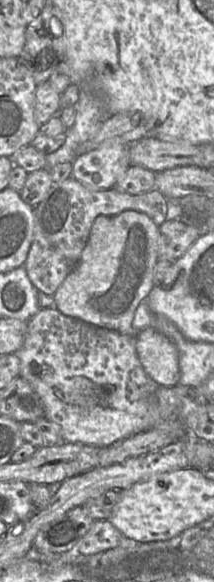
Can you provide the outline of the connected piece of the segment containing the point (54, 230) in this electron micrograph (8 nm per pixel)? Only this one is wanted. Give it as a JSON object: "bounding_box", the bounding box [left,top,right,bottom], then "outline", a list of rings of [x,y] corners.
{"bounding_box":[24,177,168,296],"outline":[[[72,177],[54,183],[42,202],[34,207],[33,240],[24,263],[27,275],[38,291],[54,296],[79,262],[96,217],[114,216],[125,210],[142,212],[160,226],[168,220],[168,199],[156,189],[138,195],[116,188],[90,190]]]}

